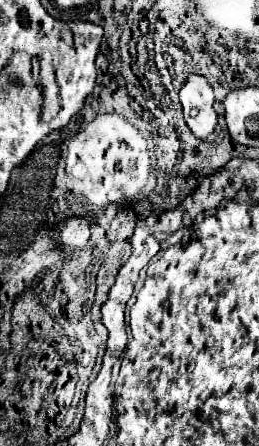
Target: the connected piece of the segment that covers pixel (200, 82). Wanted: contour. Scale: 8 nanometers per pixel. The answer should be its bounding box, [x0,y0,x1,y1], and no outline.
[179,74,217,140]

